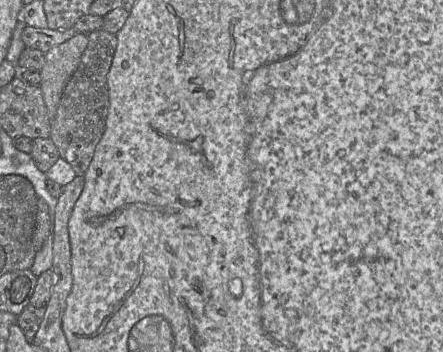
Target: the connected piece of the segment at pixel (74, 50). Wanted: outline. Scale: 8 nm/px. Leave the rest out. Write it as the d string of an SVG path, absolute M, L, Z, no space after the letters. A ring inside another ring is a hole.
M77 33L45 54L40 88L50 121L55 117L65 85L77 69L87 45L88 35Z

